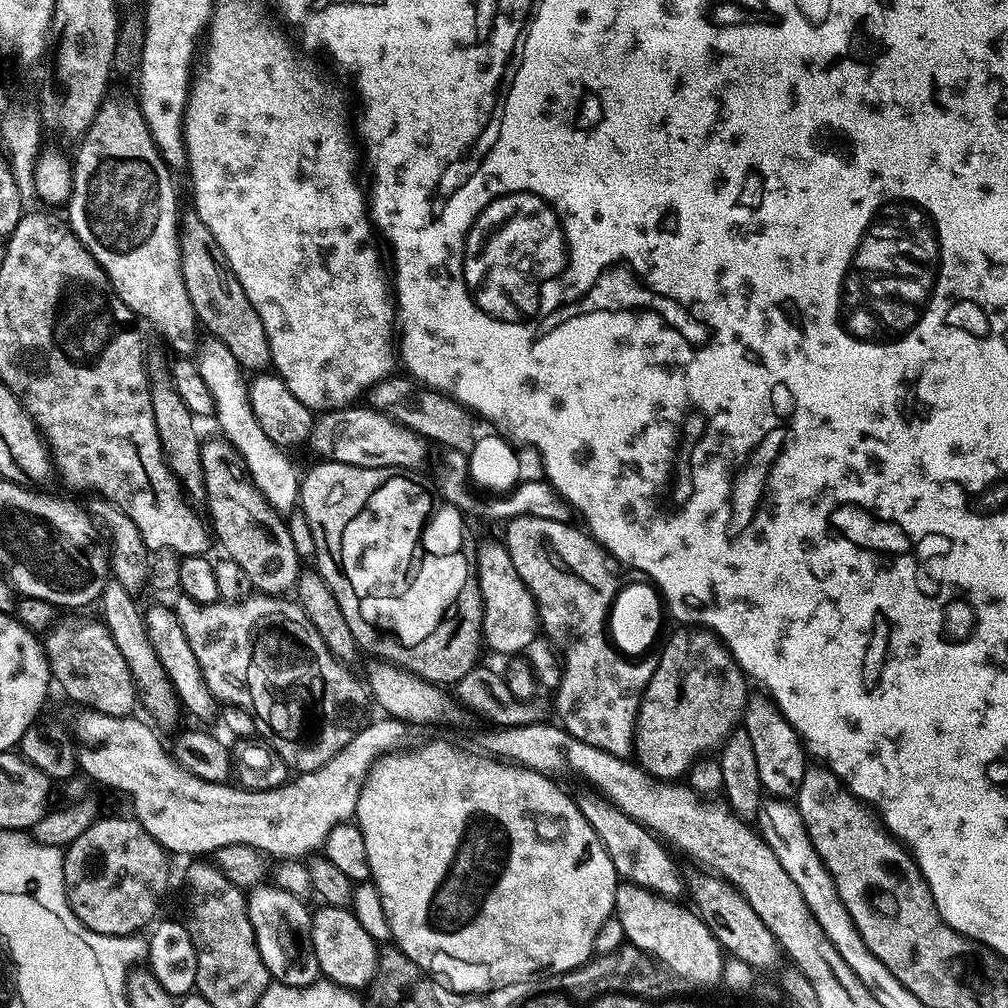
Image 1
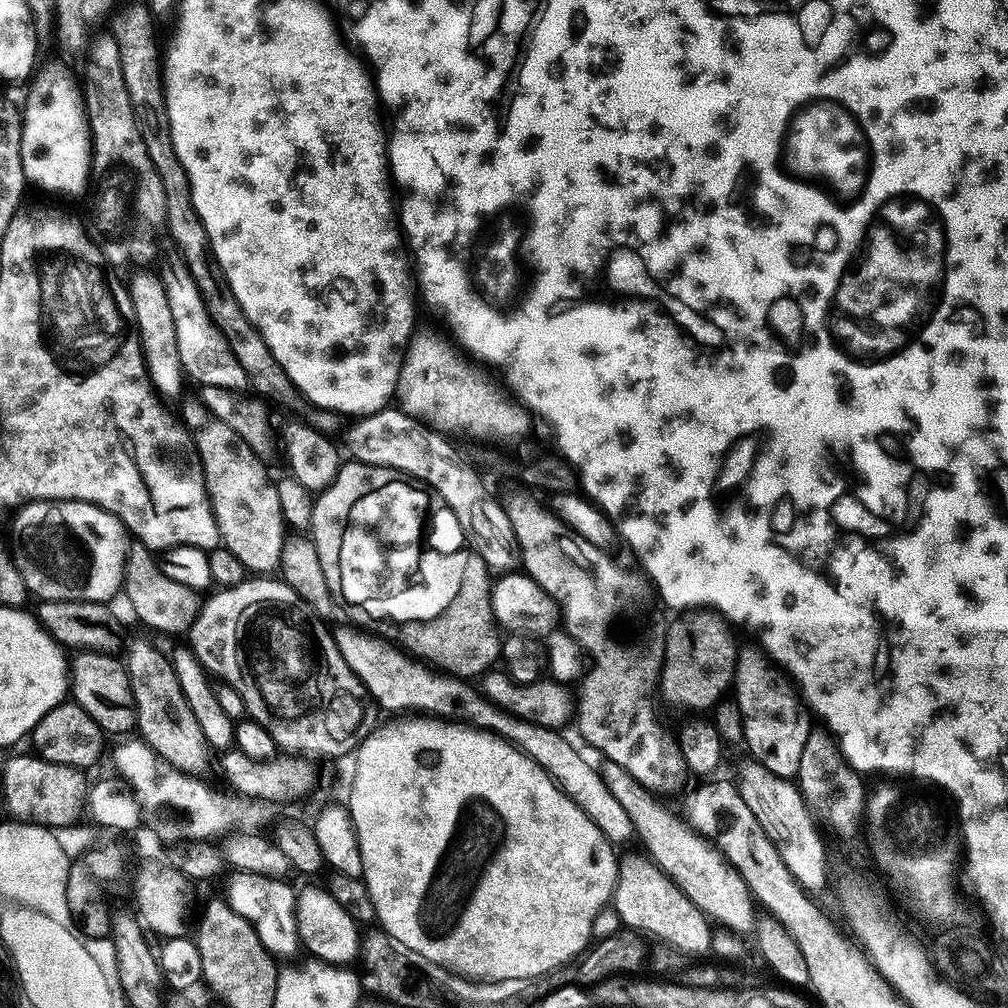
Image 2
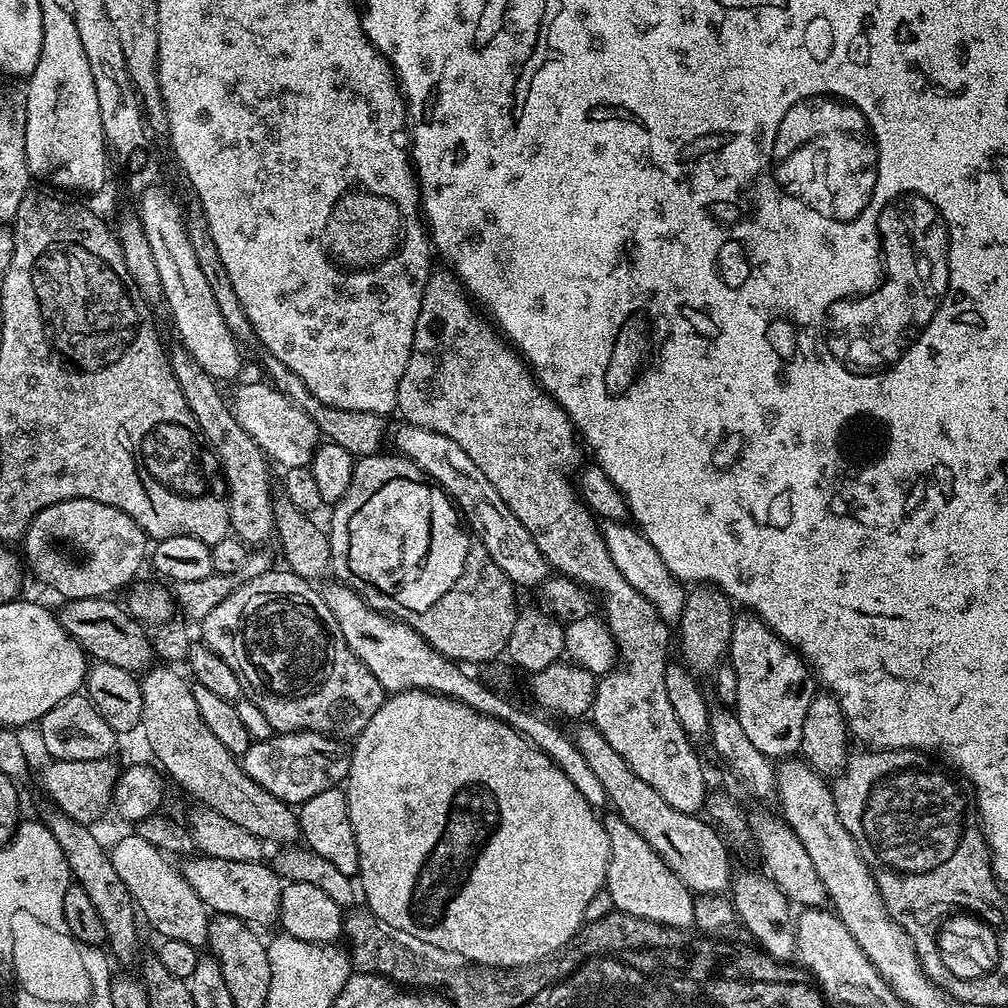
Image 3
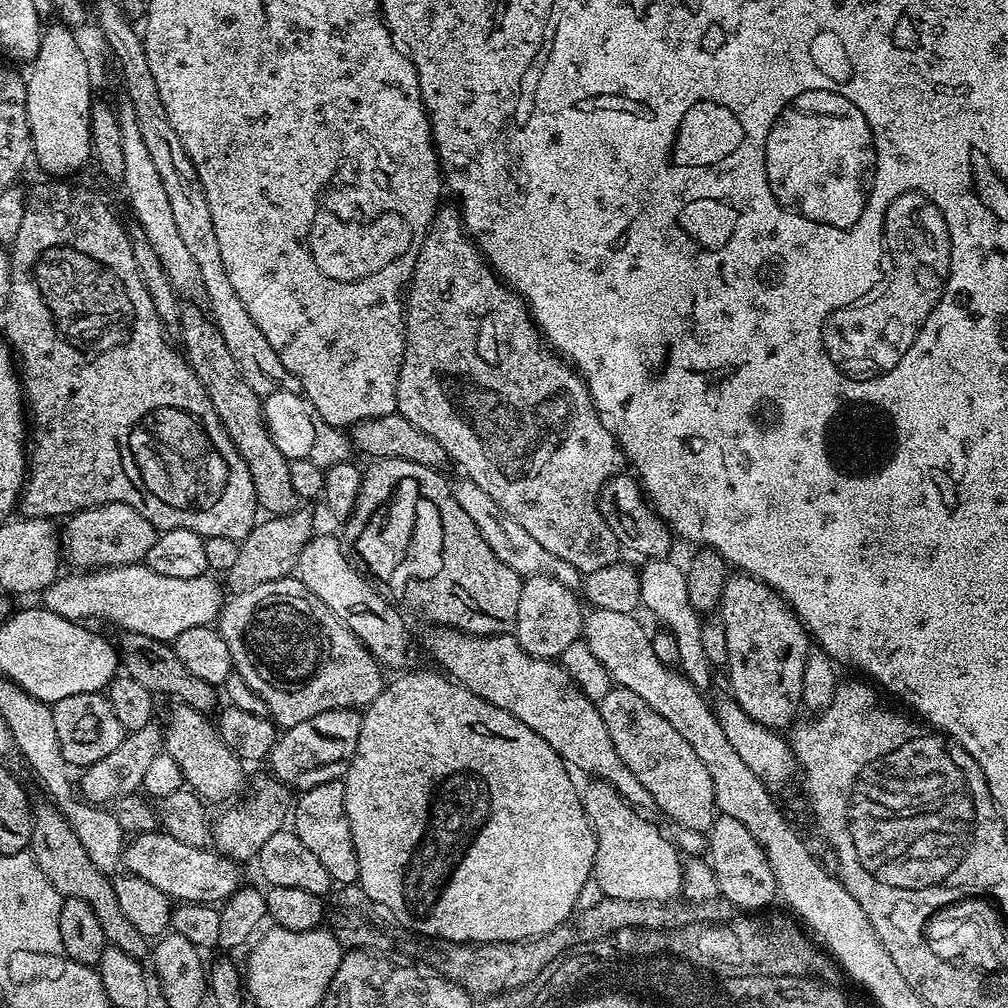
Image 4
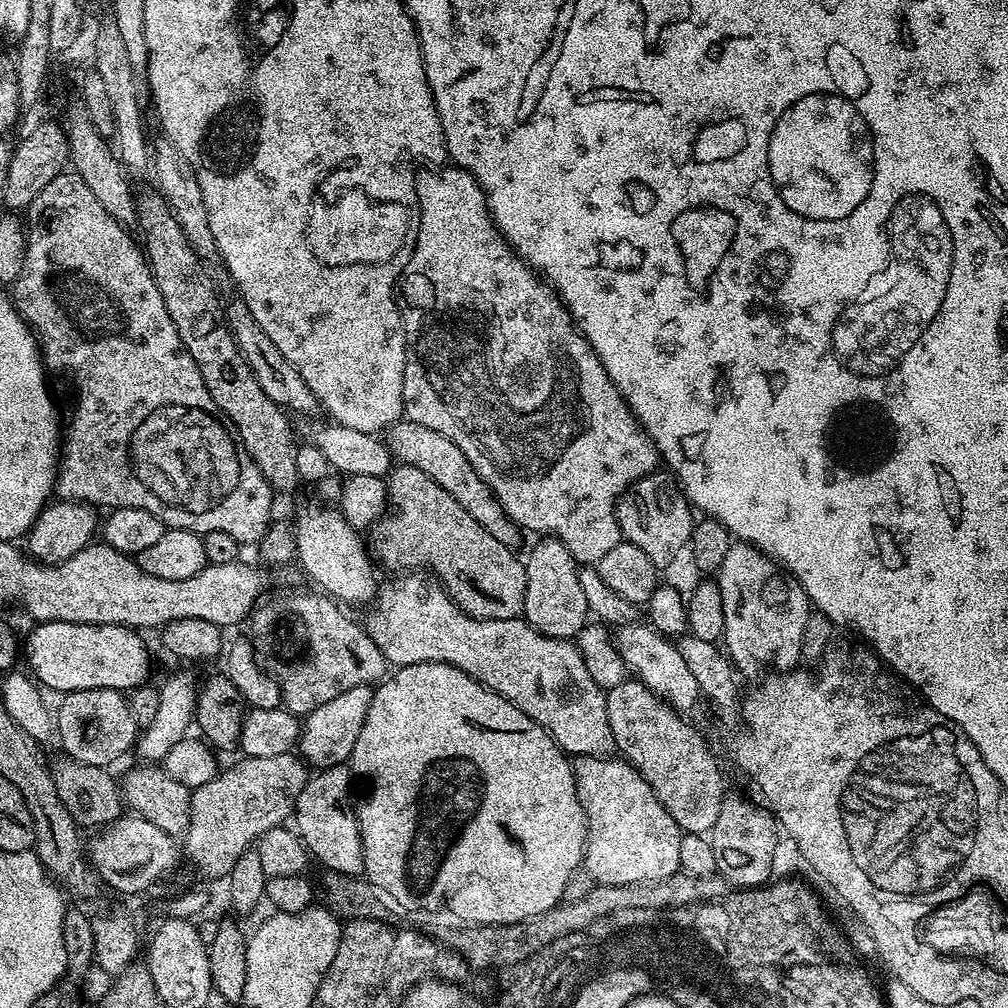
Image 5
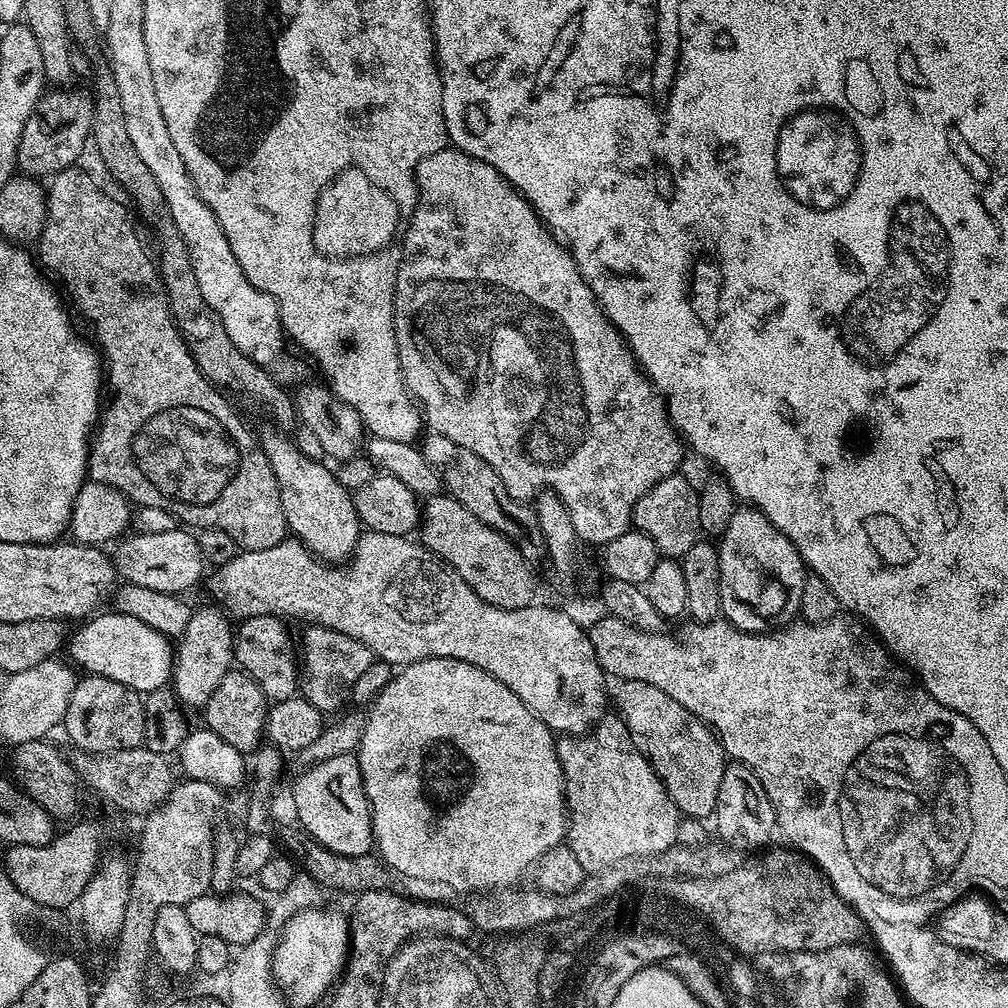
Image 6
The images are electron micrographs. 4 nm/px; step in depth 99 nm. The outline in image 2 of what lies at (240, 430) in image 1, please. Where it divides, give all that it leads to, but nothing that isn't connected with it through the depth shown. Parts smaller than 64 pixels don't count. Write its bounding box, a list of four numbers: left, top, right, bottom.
[168,262,249,393]

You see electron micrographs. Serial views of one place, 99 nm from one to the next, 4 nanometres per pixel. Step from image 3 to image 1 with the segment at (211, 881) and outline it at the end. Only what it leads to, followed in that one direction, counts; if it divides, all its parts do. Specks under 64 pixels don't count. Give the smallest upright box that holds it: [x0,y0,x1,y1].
[247,886,321,988]

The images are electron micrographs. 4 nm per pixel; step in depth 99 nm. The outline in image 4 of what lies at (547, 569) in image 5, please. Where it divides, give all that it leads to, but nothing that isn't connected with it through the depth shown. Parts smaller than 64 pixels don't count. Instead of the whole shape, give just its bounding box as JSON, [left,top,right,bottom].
[514,576,585,660]

